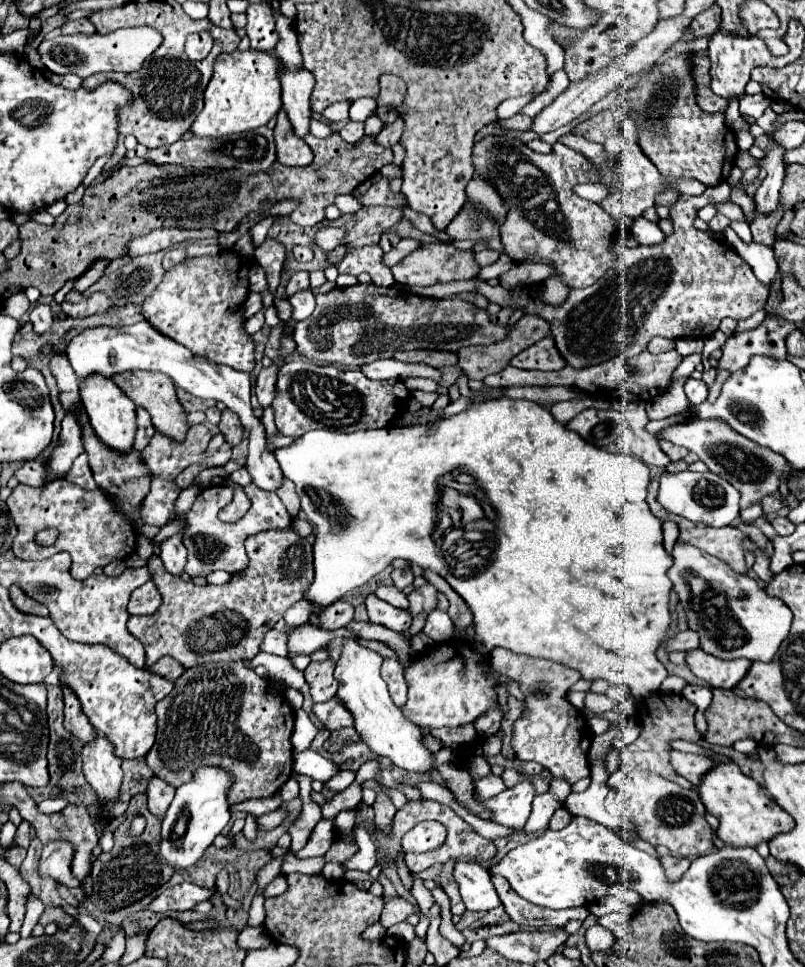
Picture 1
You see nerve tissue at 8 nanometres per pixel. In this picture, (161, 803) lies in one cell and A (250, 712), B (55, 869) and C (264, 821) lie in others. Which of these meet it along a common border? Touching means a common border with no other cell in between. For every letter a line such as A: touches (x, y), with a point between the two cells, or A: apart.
A: touches (165, 781)
B: apart
C: apart

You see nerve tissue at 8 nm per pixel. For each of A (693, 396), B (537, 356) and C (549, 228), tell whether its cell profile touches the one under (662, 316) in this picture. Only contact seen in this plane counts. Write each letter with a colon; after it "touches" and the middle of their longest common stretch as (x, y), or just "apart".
A: apart
B: touches (558, 350)
C: touches (595, 281)

